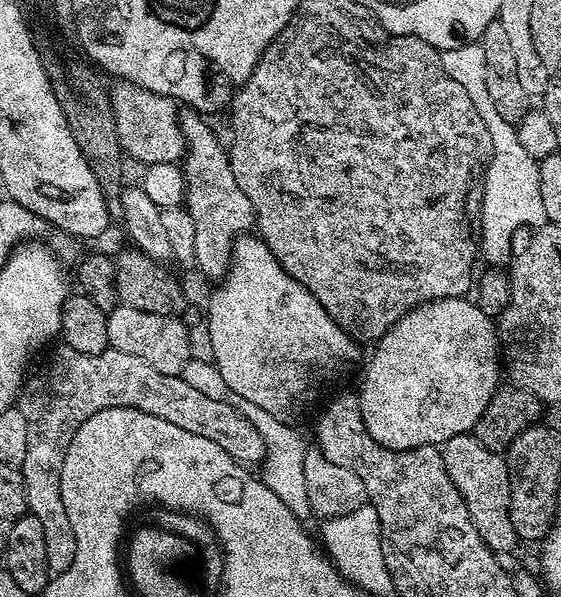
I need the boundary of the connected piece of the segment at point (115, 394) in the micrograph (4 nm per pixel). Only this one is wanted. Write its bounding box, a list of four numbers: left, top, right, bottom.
[16,345,266,544]

